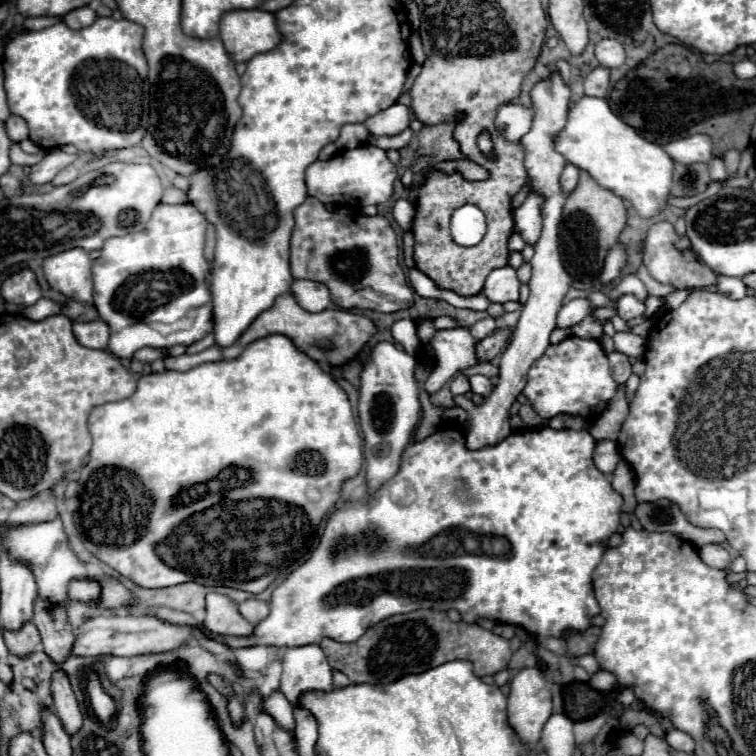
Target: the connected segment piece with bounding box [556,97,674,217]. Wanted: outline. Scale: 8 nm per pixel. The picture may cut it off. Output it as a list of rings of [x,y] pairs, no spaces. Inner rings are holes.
[[[582,97],[570,109],[568,123],[556,139],[556,149],[568,163],[588,171],[598,185],[628,201],[640,217],[654,217],[668,205],[674,161],[660,145],[646,141],[616,117],[606,99]]]

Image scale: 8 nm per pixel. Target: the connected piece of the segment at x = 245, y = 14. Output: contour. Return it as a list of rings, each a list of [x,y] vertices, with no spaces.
[[[250,9],[250,11],[230,11],[222,17],[220,21],[220,39],[224,41],[226,51],[230,53],[230,57],[238,63],[238,61],[250,61],[254,55],[260,53],[268,53],[272,51],[276,45],[282,43],[282,35],[278,31],[276,25],[276,17],[274,13],[262,11],[262,9]]]

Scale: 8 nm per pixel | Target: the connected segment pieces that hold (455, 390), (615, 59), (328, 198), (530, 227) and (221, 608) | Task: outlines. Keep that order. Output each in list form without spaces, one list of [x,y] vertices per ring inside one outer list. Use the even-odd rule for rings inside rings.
[[[458,373],[458,375],[452,379],[452,383],[450,383],[450,391],[452,391],[452,395],[464,395],[464,393],[468,393],[468,391],[470,391],[468,377],[462,375],[462,373]]]
[[[602,39],[596,45],[596,59],[600,61],[602,67],[606,69],[616,69],[626,61],[624,47],[616,39]]]
[[[364,145],[350,151],[342,151],[328,161],[314,161],[306,169],[306,187],[308,195],[318,197],[322,203],[360,201],[362,205],[378,205],[392,197],[396,177],[396,165],[388,159],[386,151],[374,145]]]
[[[530,193],[524,205],[516,209],[514,229],[524,239],[526,245],[534,245],[542,233],[542,197],[538,193]]]
[[[220,593],[206,595],[204,625],[212,633],[234,635],[234,637],[246,637],[254,631],[254,625],[240,615],[238,605],[230,597]]]

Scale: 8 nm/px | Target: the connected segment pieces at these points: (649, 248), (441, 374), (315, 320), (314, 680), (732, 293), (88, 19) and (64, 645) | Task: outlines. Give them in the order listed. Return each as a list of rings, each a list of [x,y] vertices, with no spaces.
[[[658,221],[654,223],[648,233],[646,239],[642,241],[642,261],[646,265],[646,269],[652,273],[652,277],[660,283],[670,283],[676,289],[704,289],[704,287],[712,287],[716,285],[716,273],[710,271],[692,251],[690,241],[686,235],[678,235],[674,225],[668,221]]]
[[[464,327],[438,331],[432,339],[432,347],[436,353],[436,367],[424,381],[424,389],[428,393],[436,393],[458,371],[478,365],[480,359],[476,355],[476,345],[478,339],[474,339],[470,331]]]
[[[280,295],[274,307],[264,311],[232,347],[222,349],[224,359],[236,359],[252,341],[274,333],[286,335],[288,339],[292,339],[298,351],[306,353],[324,369],[330,369],[330,367],[344,367],[346,363],[356,359],[358,353],[364,349],[364,345],[370,341],[370,337],[376,333],[376,325],[372,319],[350,313],[346,309],[324,309],[322,313],[310,313],[296,303],[294,295]]]
[[[320,645],[286,649],[286,655],[282,659],[280,689],[290,701],[296,703],[304,691],[330,691],[332,687],[332,667],[328,665],[328,659]]]
[[[718,277],[718,291],[730,299],[742,299],[746,297],[746,285],[742,285],[742,279],[738,277]]]
[[[86,5],[86,7],[80,7],[80,9],[74,9],[74,11],[70,11],[70,13],[66,13],[66,15],[62,17],[62,21],[64,21],[68,27],[72,27],[72,29],[88,27],[88,25],[94,23],[94,19],[96,19],[96,13],[94,13],[88,5]]]
[[[36,599],[32,623],[40,631],[44,653],[54,665],[62,665],[72,655],[72,647],[76,641],[66,609],[50,609],[42,599]]]

